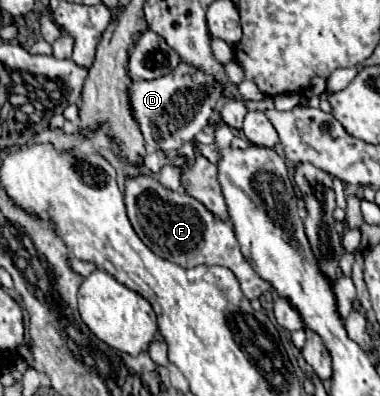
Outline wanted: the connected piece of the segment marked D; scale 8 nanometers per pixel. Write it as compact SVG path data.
M180 62L172 74L166 74L156 80L132 80L128 86L132 96L132 114L140 126L144 142L154 150L178 150L184 142L192 140L204 126L208 126L208 118L212 108L222 102L224 94L218 82Z

